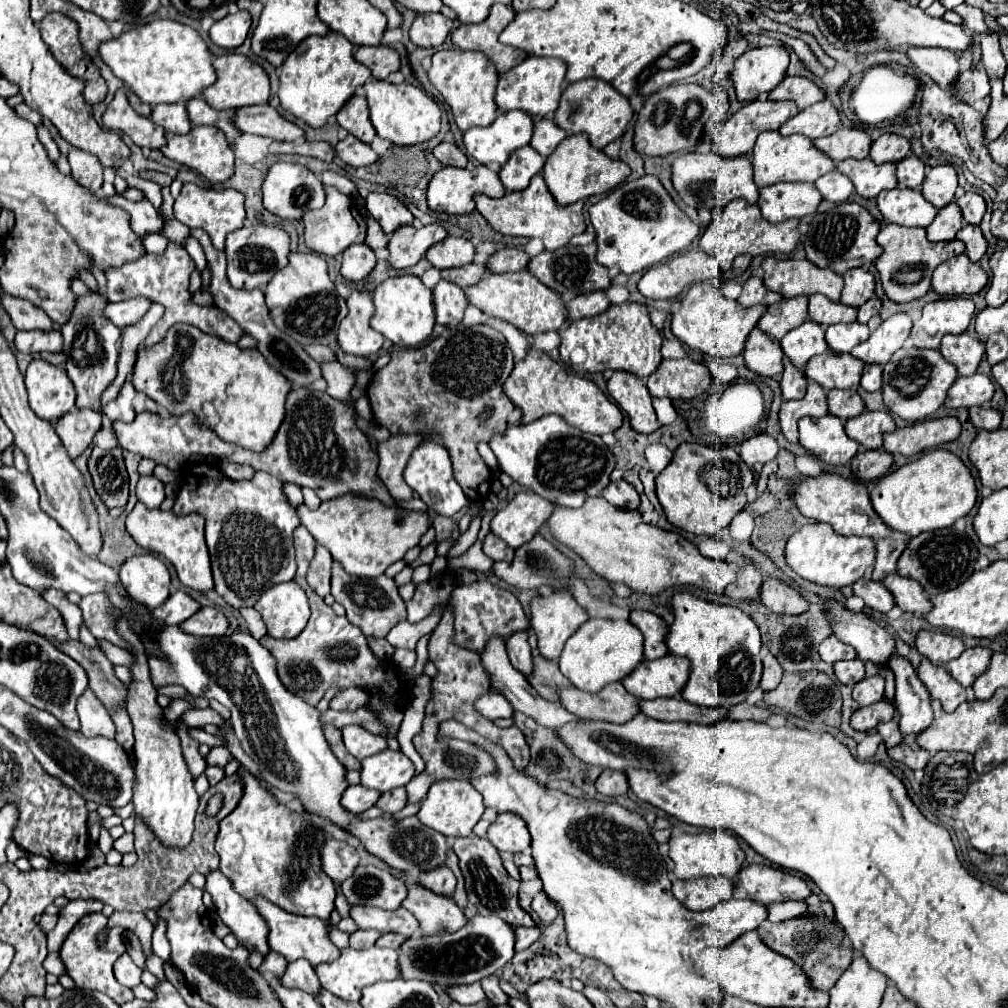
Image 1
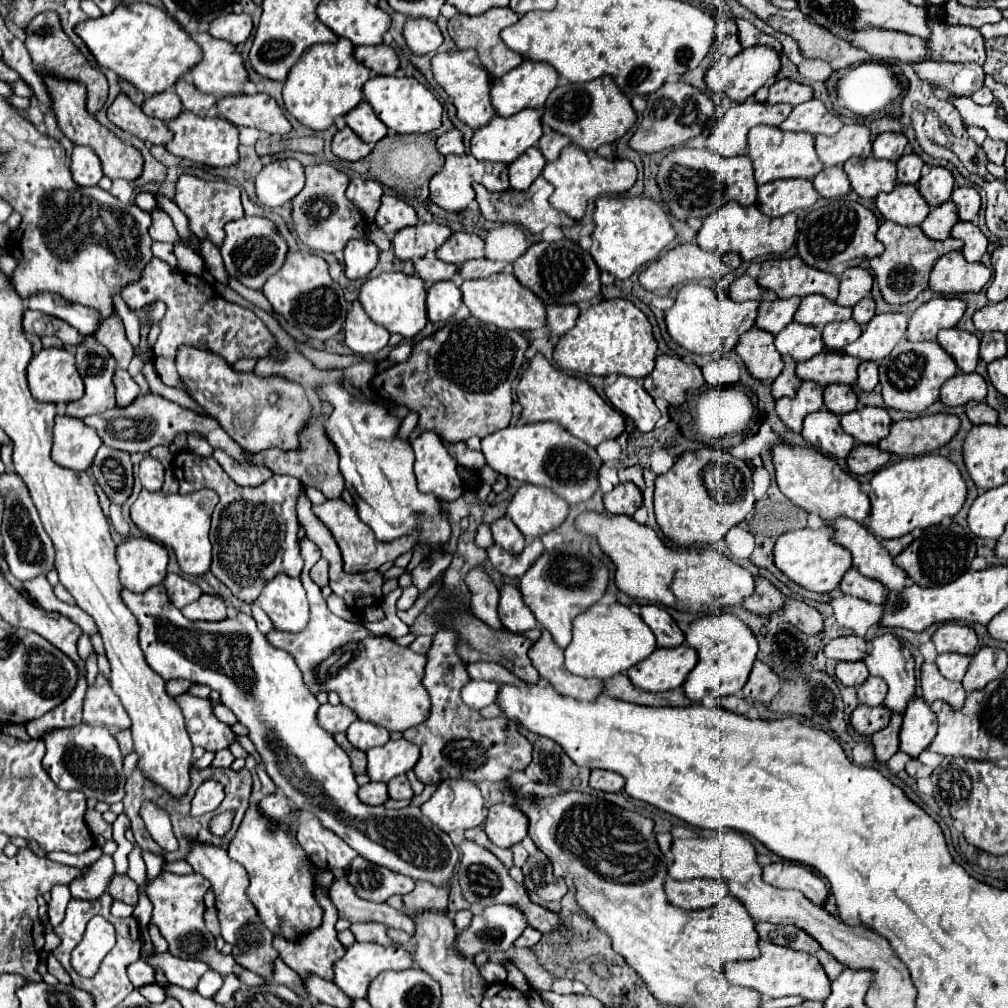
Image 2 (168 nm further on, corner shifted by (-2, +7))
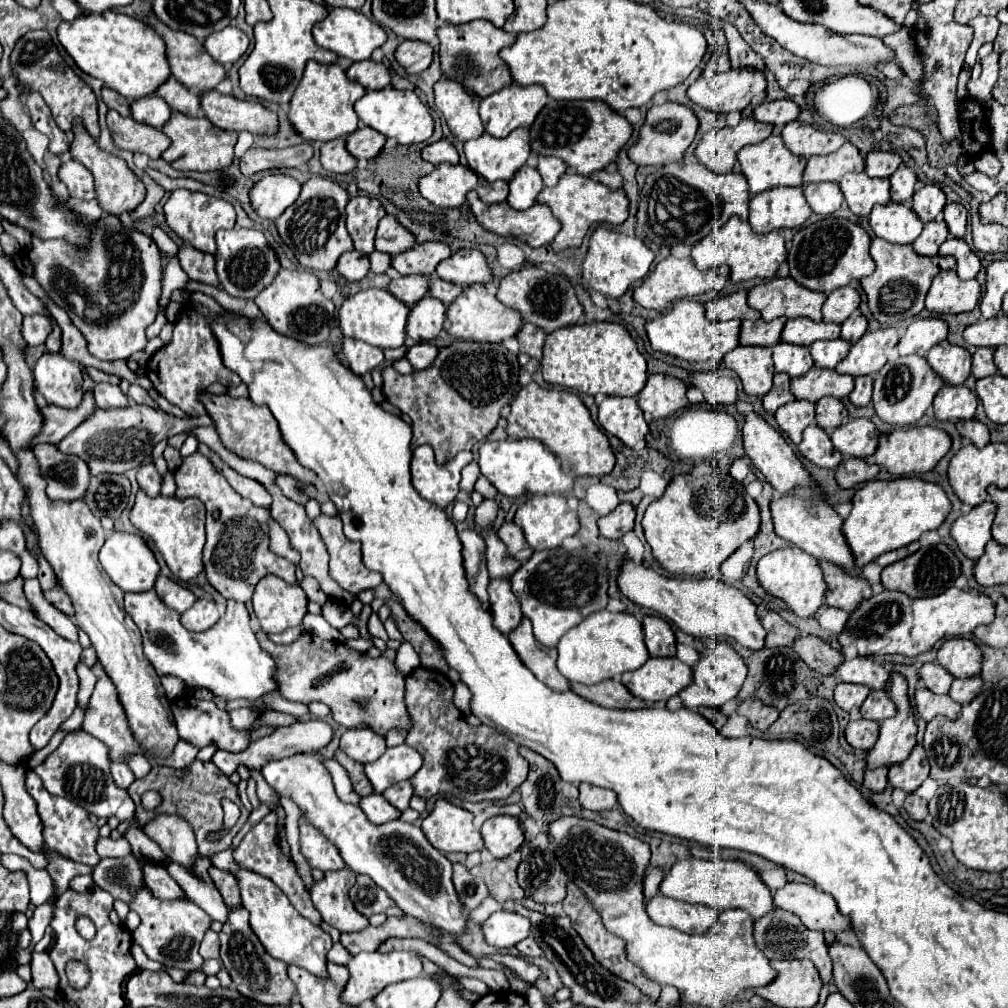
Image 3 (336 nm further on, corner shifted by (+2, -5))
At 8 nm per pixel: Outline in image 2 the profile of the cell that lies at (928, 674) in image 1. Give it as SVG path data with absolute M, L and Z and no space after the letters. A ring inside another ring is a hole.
M925 662L921 666L921 688L923 688L923 698L929 704L933 704L935 700L943 700L949 706L953 706L955 710L963 706L965 690L963 690L961 682L945 680L945 676L941 676L941 672L937 672L935 664Z

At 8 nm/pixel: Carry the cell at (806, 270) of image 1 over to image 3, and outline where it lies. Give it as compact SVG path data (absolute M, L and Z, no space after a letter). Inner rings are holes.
M773 278L765 284L759 284L749 290L747 304L761 312L761 318L767 322L779 316L785 318L809 318L813 322L821 320L821 306L825 294L809 292L805 286L799 286L793 278Z

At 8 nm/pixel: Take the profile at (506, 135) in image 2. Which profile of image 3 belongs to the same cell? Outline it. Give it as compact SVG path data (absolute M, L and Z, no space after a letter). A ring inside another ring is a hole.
M517 128L517 132L511 134L513 136L505 140L497 140L489 134L467 140L465 156L469 168L489 182L509 182L529 158L529 128Z

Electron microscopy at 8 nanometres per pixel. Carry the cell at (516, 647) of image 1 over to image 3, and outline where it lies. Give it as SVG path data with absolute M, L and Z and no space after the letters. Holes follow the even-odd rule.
M491 580L489 582L489 610L493 614L493 624L503 632L509 634L521 622L521 606L509 588L509 580Z

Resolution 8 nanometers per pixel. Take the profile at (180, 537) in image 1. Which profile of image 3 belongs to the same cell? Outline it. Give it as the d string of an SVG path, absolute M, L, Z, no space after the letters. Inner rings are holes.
M137 492L135 506L131 508L131 522L147 536L153 538L155 546L163 554L169 570L179 580L187 582L195 578L203 570L201 552L205 544L205 506L197 498L179 500L175 496L147 496L145 492Z

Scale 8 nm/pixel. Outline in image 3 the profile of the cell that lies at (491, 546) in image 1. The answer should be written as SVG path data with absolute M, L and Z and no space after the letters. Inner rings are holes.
M505 522L499 530L497 530L499 538L505 542L507 546L507 552L519 560L519 562L525 562L531 558L533 550L529 548L529 544L525 544L525 534L521 532L521 528L517 528L513 522Z

